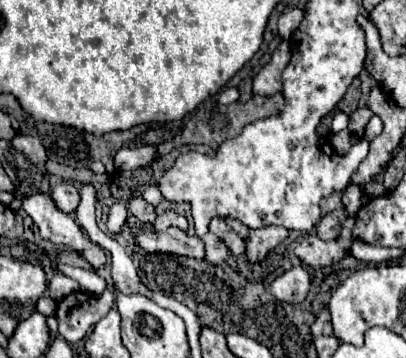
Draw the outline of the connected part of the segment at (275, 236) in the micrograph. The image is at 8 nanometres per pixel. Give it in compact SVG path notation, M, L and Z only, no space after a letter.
M228 218L228 224L244 238L244 242L246 242L246 256L248 256L250 262L264 260L266 254L272 248L276 248L288 236L288 230L280 228L280 226L264 226L264 228L252 230L252 228L246 228L244 224L240 224L236 220L230 220L230 218Z

